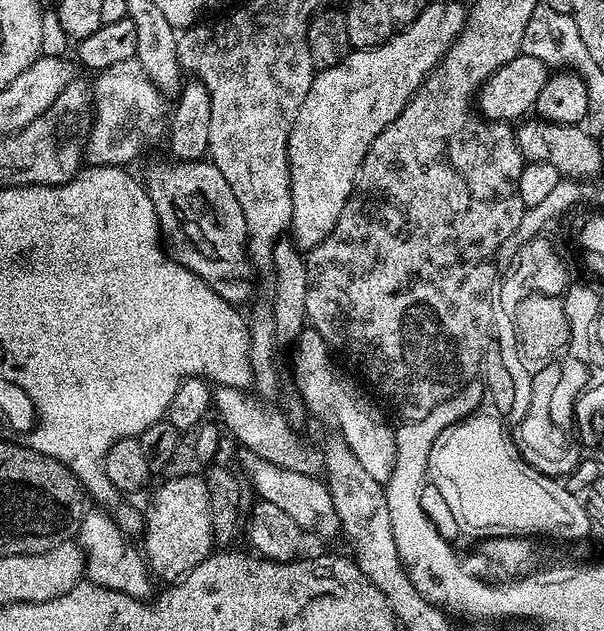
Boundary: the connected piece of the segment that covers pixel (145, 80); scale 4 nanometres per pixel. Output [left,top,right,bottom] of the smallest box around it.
[85,59,169,166]

